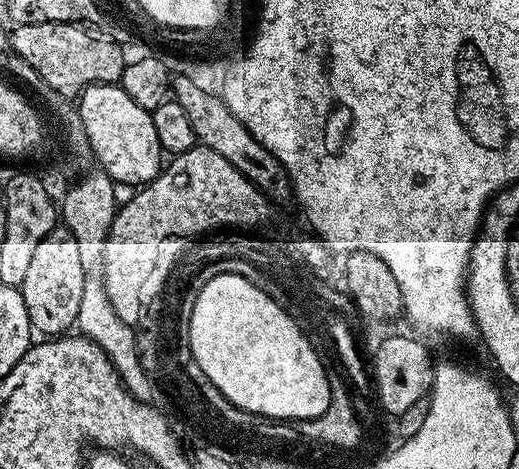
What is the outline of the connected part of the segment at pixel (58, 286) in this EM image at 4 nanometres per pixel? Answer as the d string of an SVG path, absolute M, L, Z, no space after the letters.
M64 225L53 228L38 247L27 268L20 287L21 296L27 305L29 326L41 337L60 337L76 324L84 289L82 258L79 257L78 242Z

